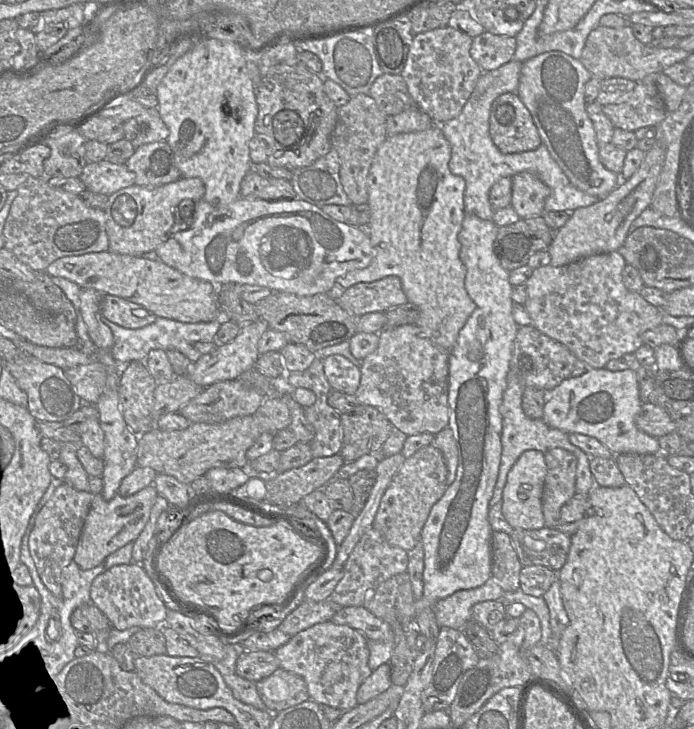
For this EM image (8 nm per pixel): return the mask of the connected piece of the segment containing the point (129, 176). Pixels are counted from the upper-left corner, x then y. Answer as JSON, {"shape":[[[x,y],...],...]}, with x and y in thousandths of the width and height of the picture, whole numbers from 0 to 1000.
{"shape":[[[153,218],[125,224],[114,244],[125,261],[154,269],[195,254],[195,239],[180,225],[163,225]]]}

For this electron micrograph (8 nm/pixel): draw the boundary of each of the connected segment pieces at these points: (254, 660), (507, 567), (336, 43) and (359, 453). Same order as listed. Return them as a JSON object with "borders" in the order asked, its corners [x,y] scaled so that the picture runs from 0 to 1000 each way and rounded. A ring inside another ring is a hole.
{"borders":[[[[350,893],[340,907],[340,925],[366,937],[389,927],[402,914],[392,893]]],[[[728,730],[709,733],[709,793],[728,813],[742,812],[749,807],[751,775],[738,741]]],[[[537,43],[501,44],[461,55],[445,55],[425,59],[429,70],[445,70],[460,78],[464,85],[463,103],[490,117],[506,133],[530,129],[539,111],[553,99],[539,71]]],[[[526,554],[491,568],[491,580],[494,608],[488,623],[497,635],[548,619],[566,586],[548,562]]]]}

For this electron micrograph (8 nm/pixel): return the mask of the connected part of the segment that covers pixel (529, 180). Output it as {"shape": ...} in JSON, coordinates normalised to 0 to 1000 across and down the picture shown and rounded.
{"shape":[[[754,235],[736,243],[736,284],[749,300],[782,296],[784,281],[794,261],[769,239]]]}

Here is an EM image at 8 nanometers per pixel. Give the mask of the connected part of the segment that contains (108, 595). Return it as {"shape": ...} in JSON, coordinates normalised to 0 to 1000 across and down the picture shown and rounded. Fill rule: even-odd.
{"shape":[[[190,771],[151,782],[133,797],[128,820],[130,826],[153,845],[159,859],[171,866],[193,859],[203,863],[232,860],[238,853],[241,834],[203,774]]]}

